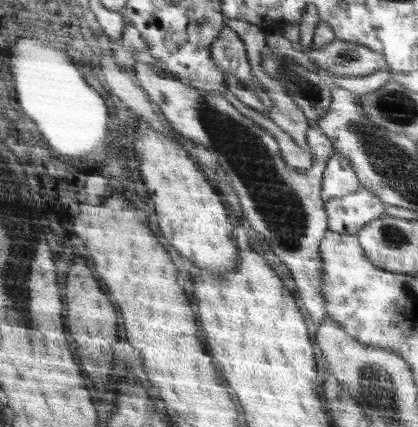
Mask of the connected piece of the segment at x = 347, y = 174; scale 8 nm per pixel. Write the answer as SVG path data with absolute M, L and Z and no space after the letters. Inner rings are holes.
M334 152L327 160L322 178L323 193L321 198L324 201L355 193L361 187L359 178L357 178L356 171L353 170L353 165L349 163L349 159L337 152Z

